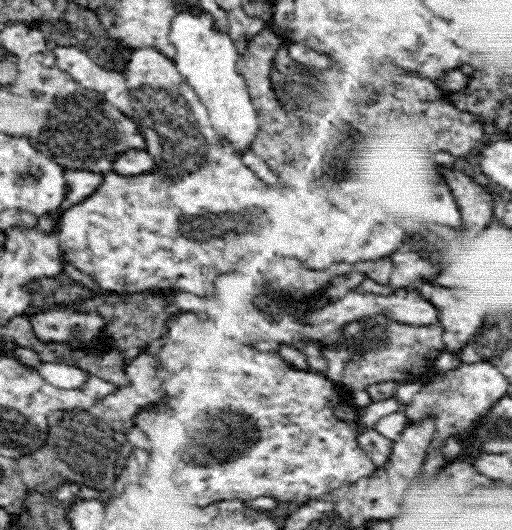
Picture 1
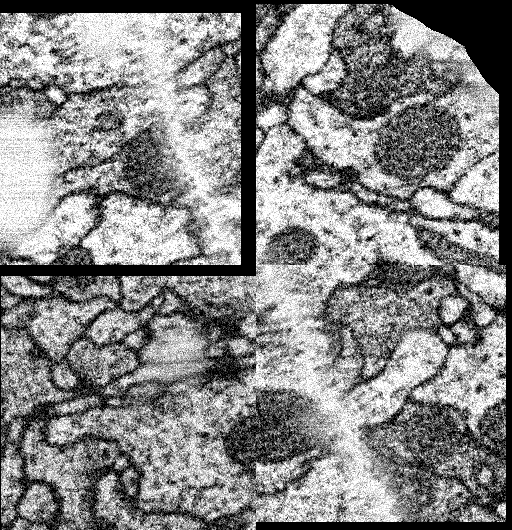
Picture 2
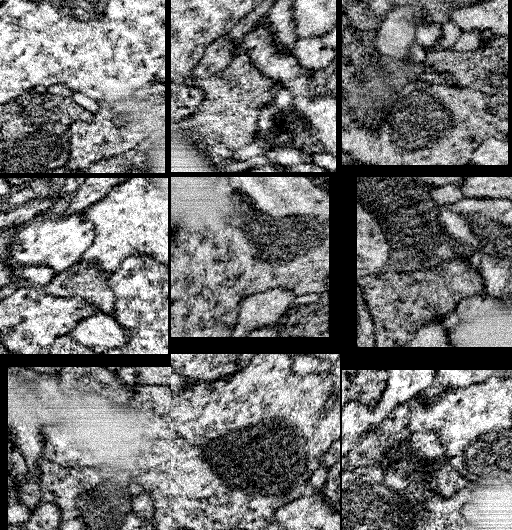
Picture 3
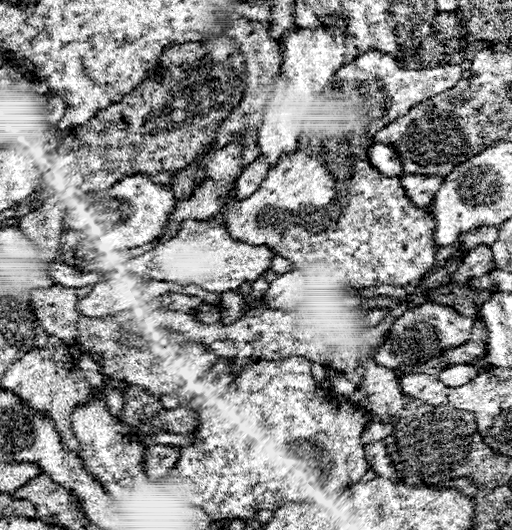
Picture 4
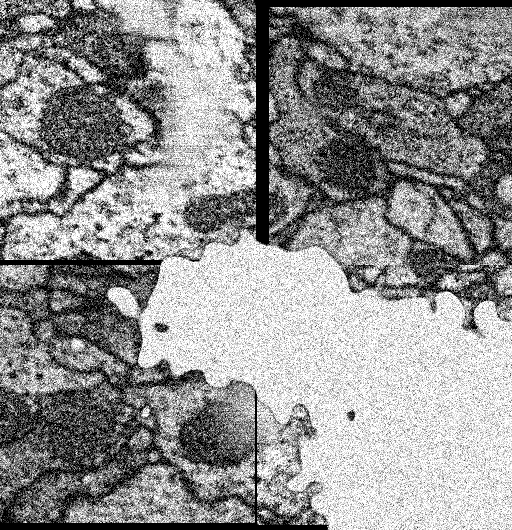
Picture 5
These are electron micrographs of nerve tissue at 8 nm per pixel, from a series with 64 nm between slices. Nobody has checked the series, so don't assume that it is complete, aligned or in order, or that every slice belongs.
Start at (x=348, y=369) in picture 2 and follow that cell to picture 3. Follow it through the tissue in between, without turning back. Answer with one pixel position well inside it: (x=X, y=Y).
(x=364, y=335)

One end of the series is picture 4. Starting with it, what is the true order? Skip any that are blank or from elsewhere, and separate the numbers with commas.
4, 1, 5, 2, 3

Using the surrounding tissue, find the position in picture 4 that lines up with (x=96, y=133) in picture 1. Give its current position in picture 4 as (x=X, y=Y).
(x=417, y=141)

